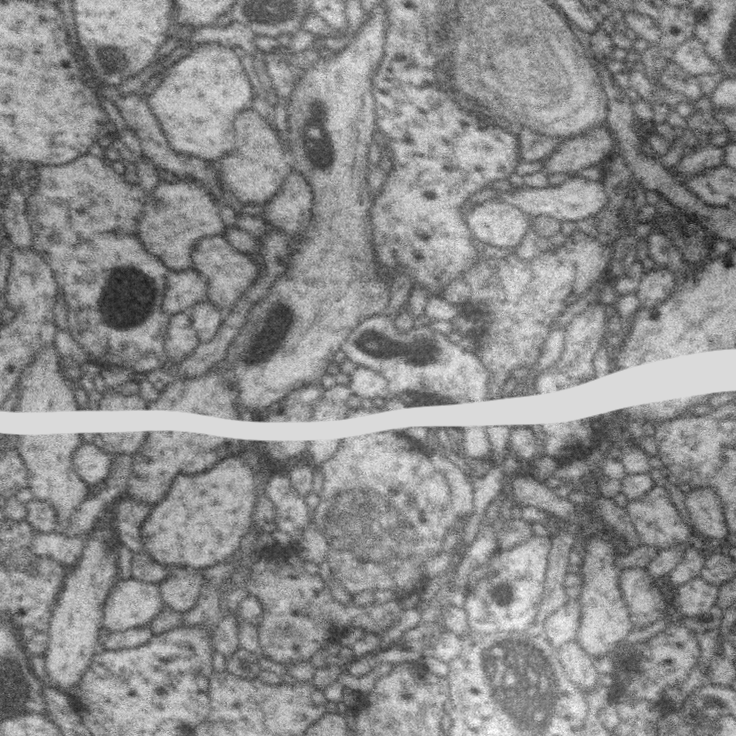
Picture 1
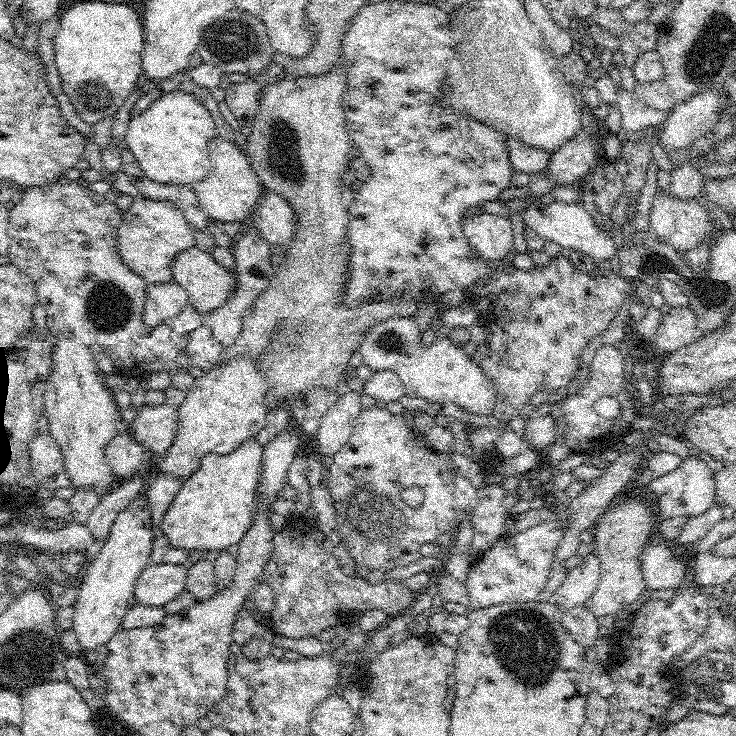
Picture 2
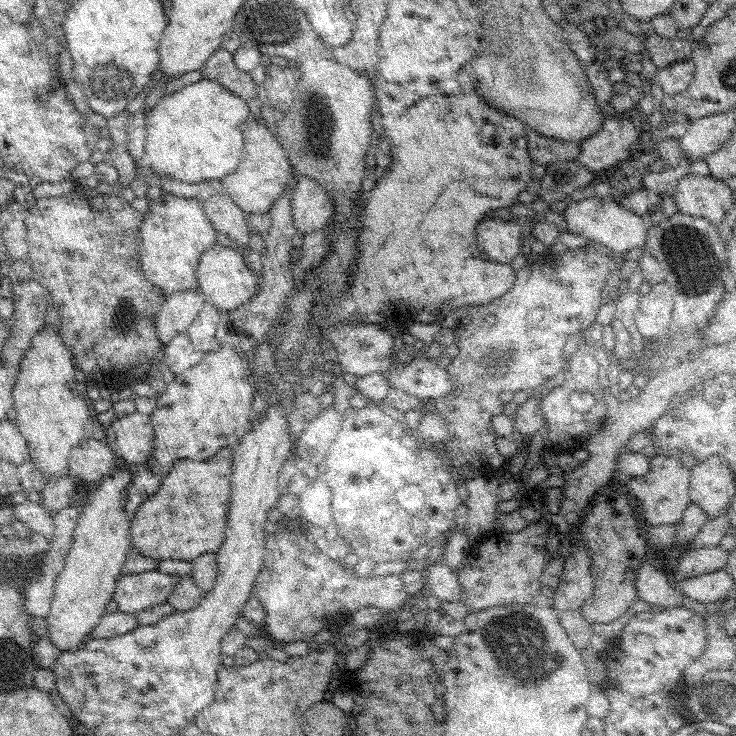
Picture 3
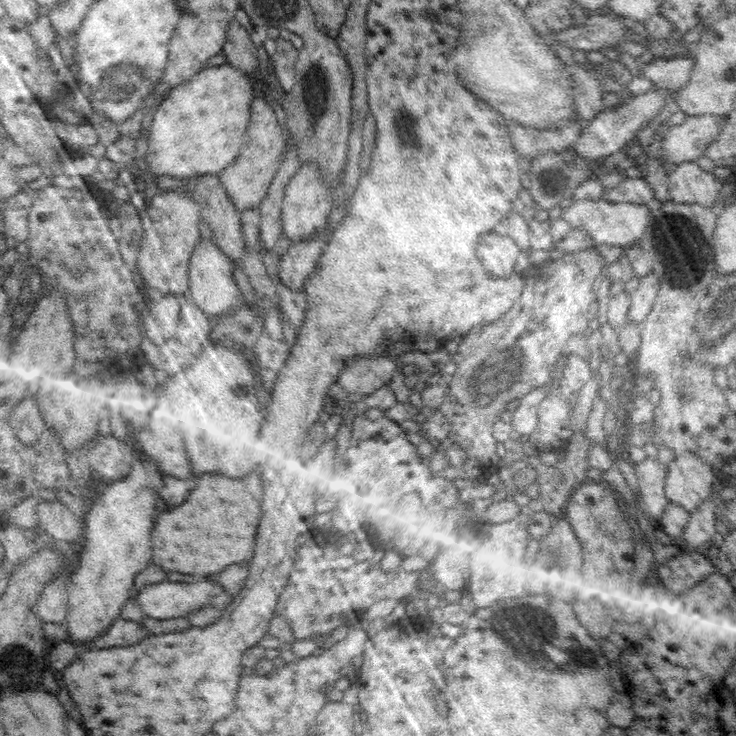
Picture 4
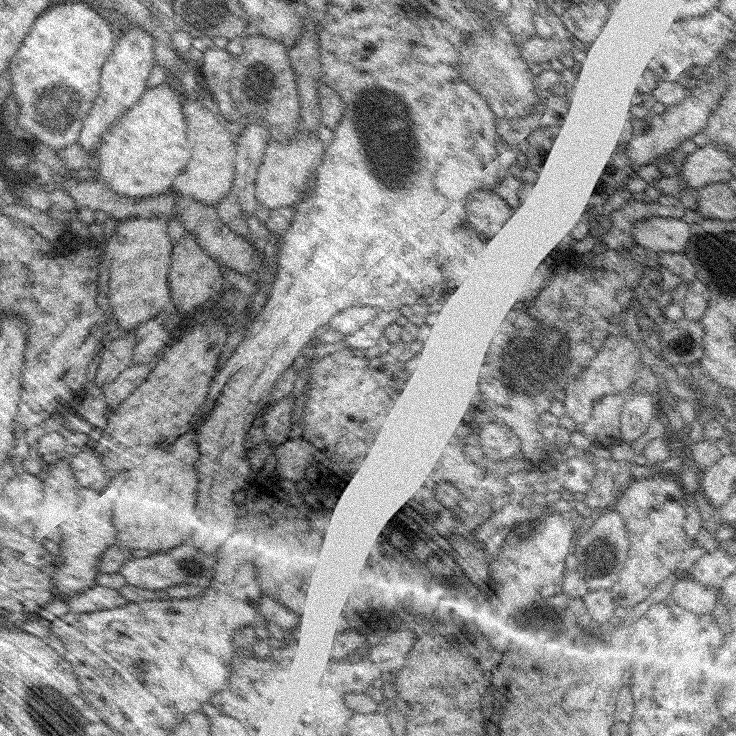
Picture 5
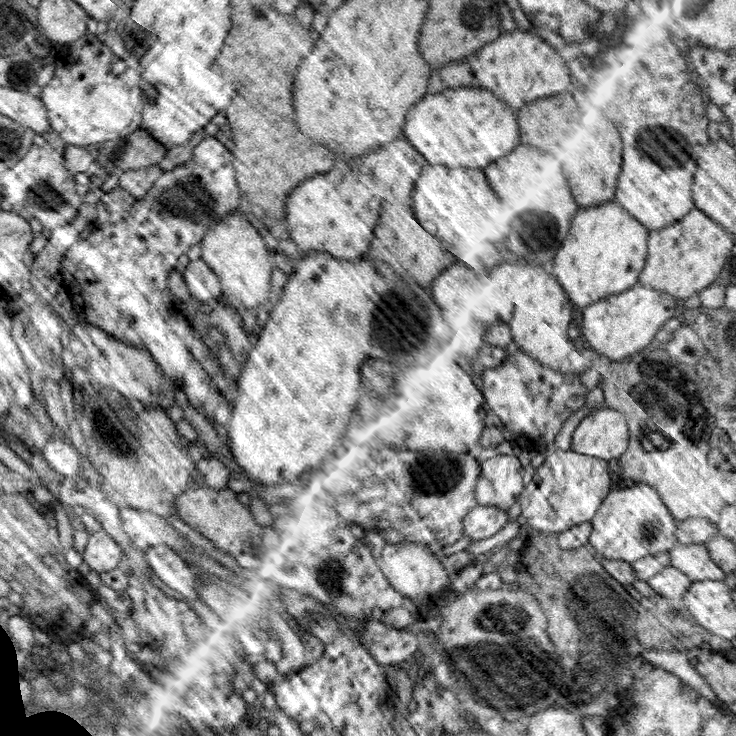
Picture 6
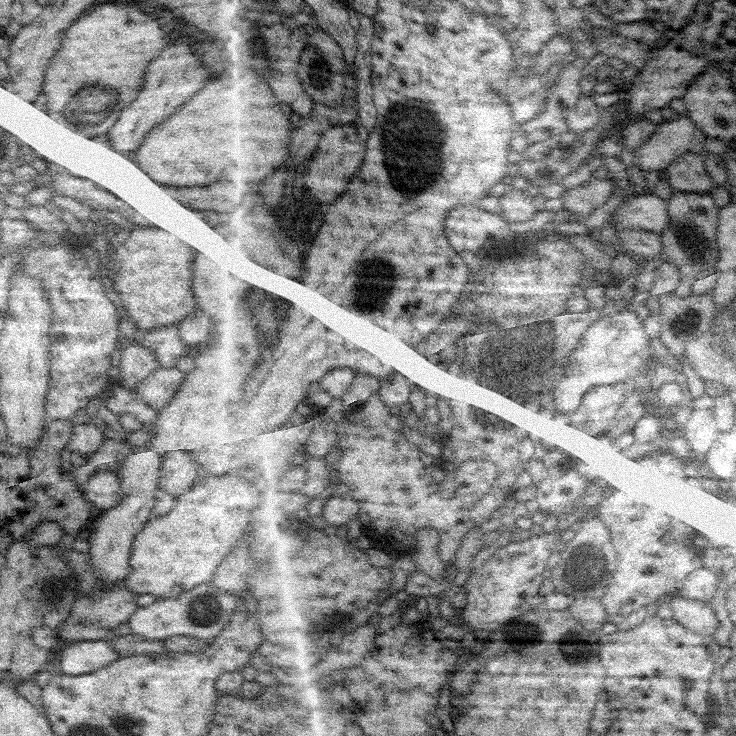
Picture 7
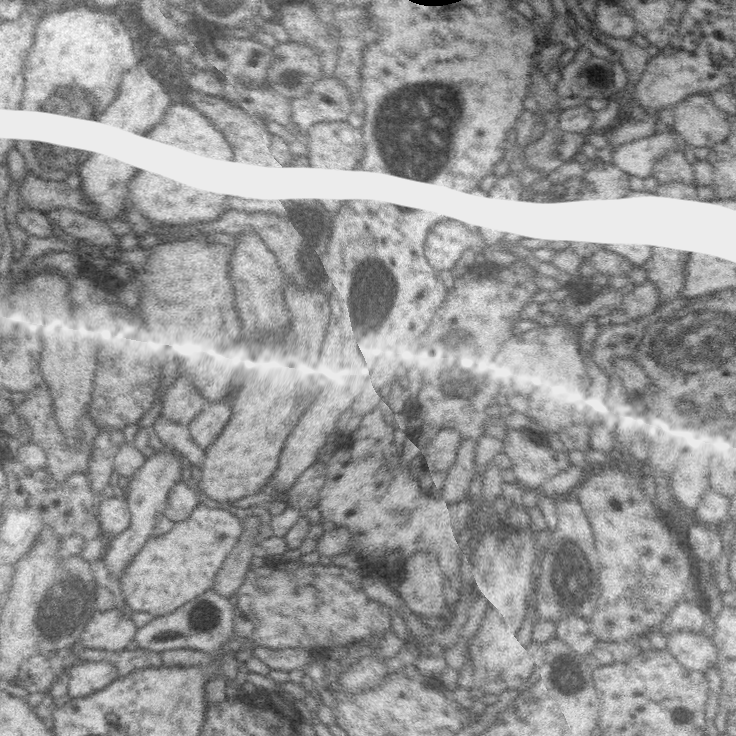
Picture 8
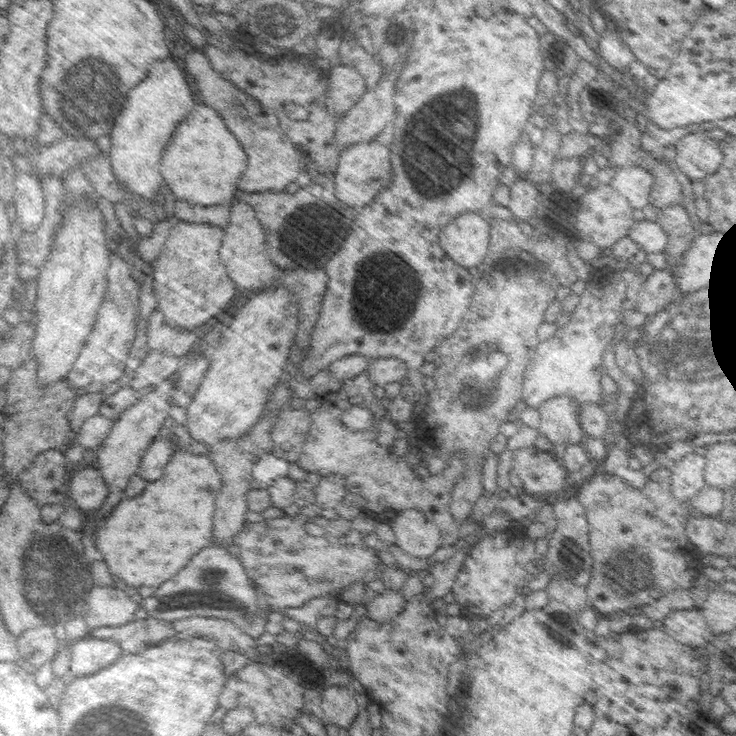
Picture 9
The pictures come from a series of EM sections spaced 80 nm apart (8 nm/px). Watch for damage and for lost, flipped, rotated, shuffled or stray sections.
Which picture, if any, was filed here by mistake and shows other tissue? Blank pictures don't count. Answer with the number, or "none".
6

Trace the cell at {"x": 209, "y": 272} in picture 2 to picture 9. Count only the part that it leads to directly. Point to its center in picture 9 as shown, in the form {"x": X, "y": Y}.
{"x": 244, "y": 247}

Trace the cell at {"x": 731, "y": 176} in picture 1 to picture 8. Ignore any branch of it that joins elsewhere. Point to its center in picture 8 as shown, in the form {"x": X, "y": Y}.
{"x": 673, "y": 168}

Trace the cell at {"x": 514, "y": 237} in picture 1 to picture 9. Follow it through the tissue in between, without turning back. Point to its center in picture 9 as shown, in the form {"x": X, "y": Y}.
{"x": 465, "y": 239}

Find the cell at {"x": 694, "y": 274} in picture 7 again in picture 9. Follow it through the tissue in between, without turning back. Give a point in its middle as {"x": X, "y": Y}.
{"x": 674, "y": 218}

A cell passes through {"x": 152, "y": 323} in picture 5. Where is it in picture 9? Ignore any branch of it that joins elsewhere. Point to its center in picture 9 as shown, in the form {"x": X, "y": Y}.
{"x": 160, "y": 338}

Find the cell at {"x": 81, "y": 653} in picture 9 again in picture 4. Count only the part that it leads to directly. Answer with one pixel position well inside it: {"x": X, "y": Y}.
{"x": 123, "y": 632}

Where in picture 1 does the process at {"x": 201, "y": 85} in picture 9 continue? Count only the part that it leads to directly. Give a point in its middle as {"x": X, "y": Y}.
{"x": 257, "y": 169}

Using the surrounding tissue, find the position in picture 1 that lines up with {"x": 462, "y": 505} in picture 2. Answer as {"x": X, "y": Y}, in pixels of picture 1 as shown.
{"x": 460, "y": 512}

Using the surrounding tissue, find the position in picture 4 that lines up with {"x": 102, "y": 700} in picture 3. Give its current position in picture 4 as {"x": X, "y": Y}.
{"x": 117, "y": 710}

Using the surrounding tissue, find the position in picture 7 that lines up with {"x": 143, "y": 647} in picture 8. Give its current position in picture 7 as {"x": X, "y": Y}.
{"x": 140, "y": 634}

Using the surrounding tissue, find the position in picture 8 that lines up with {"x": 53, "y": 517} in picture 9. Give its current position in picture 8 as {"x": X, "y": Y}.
{"x": 82, "y": 545}

